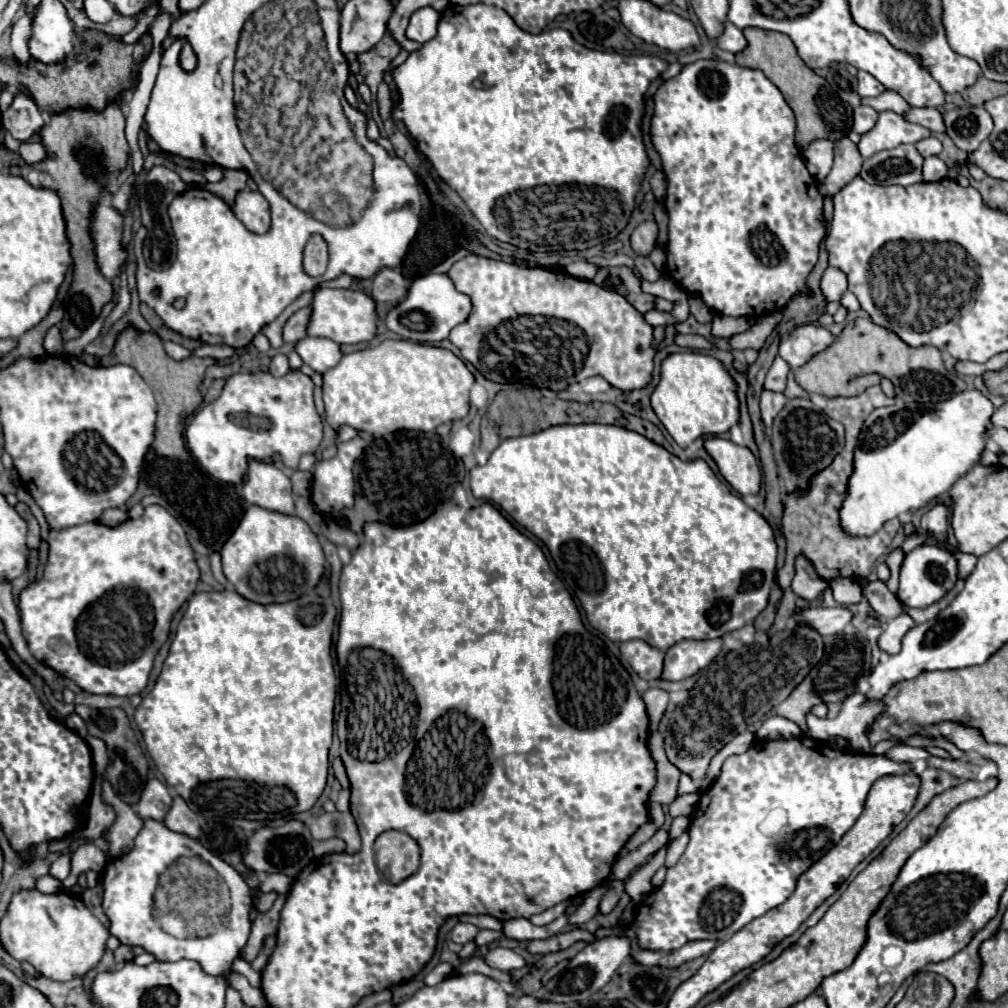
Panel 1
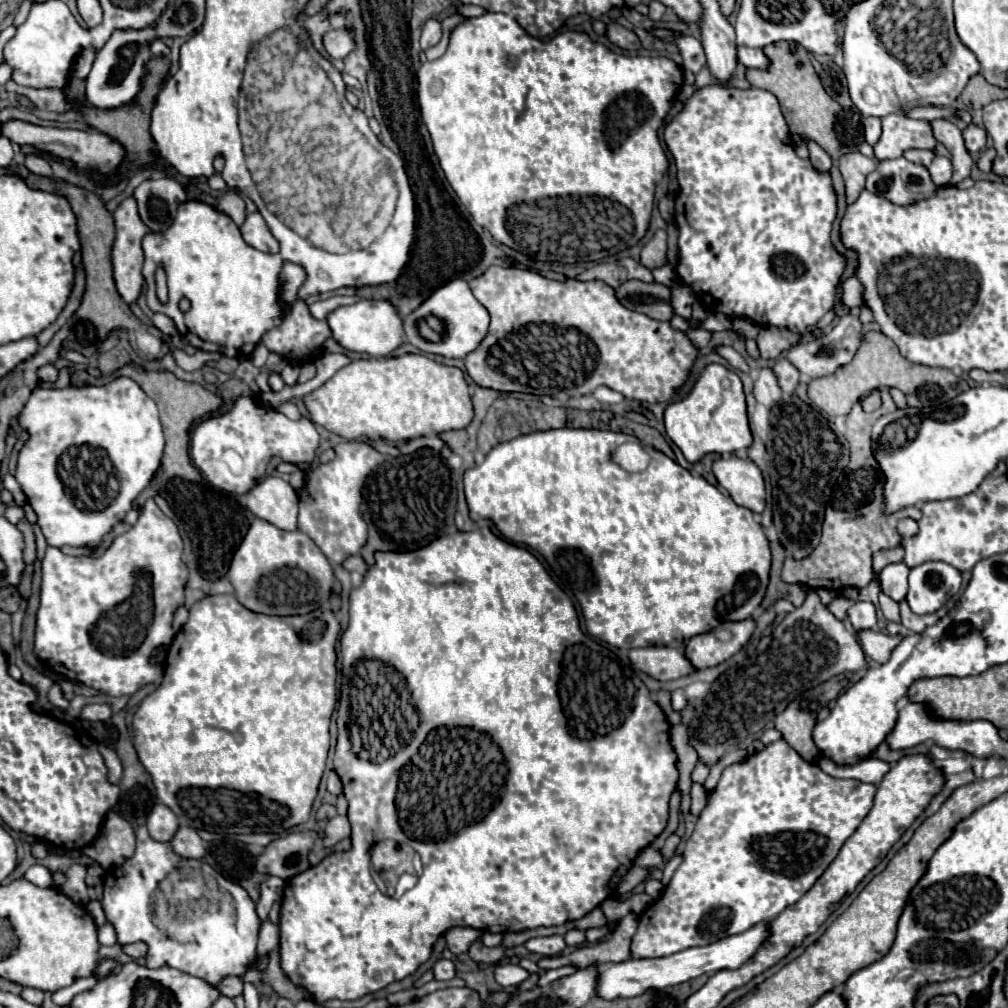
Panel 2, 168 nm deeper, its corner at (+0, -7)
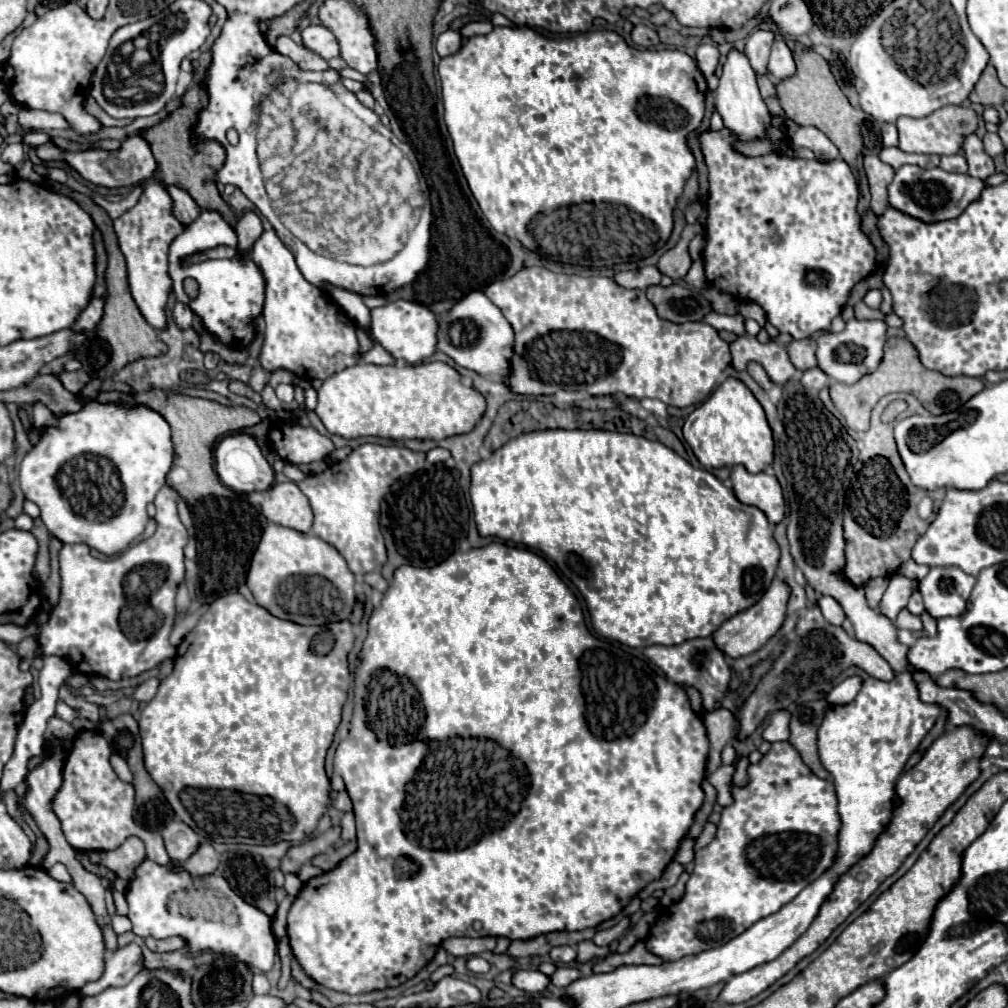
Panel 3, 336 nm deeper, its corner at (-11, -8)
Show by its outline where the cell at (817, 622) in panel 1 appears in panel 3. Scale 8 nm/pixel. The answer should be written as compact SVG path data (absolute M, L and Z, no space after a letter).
M899 573L893 575L893 583L891 583L889 589L885 591L879 611L893 621L893 619L897 617L897 613L907 605L909 597L917 591L917 587L919 587L919 581L917 581L917 579L903 577L903 575L899 575Z

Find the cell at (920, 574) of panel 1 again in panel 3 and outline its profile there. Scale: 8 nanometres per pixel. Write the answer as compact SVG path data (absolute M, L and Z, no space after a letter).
M933 567L927 573L927 577L921 579L919 591L923 595L927 613L935 619L941 619L941 617L957 617L965 613L973 585L975 585L975 577L963 573L959 567Z

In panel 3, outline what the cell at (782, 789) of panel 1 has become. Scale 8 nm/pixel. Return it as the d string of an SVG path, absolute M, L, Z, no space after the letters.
M787 741L773 743L769 753L757 765L749 767L749 785L733 787L733 797L735 803L721 813L715 839L695 853L695 869L687 881L683 899L663 911L645 941L645 947L653 955L663 957L663 961L677 961L735 939L755 921L777 913L791 897L797 897L801 889L831 865L831 857L835 857L839 815L833 781L815 777L797 749Z

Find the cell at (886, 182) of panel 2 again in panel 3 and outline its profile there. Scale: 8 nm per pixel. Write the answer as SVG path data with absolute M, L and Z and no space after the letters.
M903 165L895 173L893 183L889 185L889 205L923 223L937 223L937 221L959 217L969 203L979 199L983 189L985 189L985 183L971 175L947 173L939 167L921 169L917 165Z

